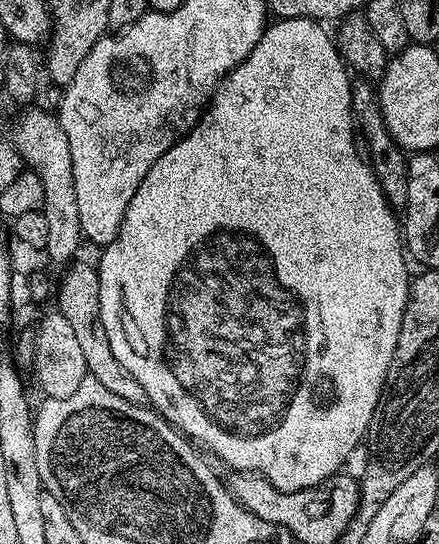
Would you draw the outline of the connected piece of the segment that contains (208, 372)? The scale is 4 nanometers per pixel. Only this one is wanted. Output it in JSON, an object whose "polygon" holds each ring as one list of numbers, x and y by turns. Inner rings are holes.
{"polygon":[[282,18,274,23,274,26,273,23,266,25,265,34,259,40,259,44,255,44,255,48,251,48,247,57,219,83,191,133,180,138,171,148,167,148,167,152,163,152,163,156,159,156,159,160,155,160,155,164,151,164,151,172,147,172,147,176,143,176,143,184,139,184,139,192,135,192,135,196,131,196,131,204,127,204,127,212,123,216,123,224,119,228,117,239,100,251,101,263,96,263,95,269,99,276,99,312,103,320,103,328,107,332,107,340,111,340,111,352,115,352,119,364,123,364,123,368,127,368,127,372,131,372,131,376,135,376,135,380,139,380,139,384,143,384,143,392,148,405,156,410,166,422,170,422,175,429,181,431,186,438,196,443,198,447,206,446,215,457,222,458,228,469,242,470,247,474,260,474,262,478,275,484,275,488,295,492,312,486,320,487,323,480,338,473,344,467,347,456,351,456,351,448,362,445,363,439,368,435,377,401,381,399,381,389,385,386,387,368,391,364,395,344,399,340,399,328,403,324,403,312,409,295,411,273,409,274,408,268,405,267,407,251,403,245,403,230,399,225,398,215,397,218,393,215,396,214,394,207,390,206,389,201,386,200,373,167,363,157,358,139,355,137,353,105,351,104,353,84,345,59,341,57,341,52,337,49,336,41,331,37,330,31,329,34,325,31,326,27,322,23,312,18]]}

